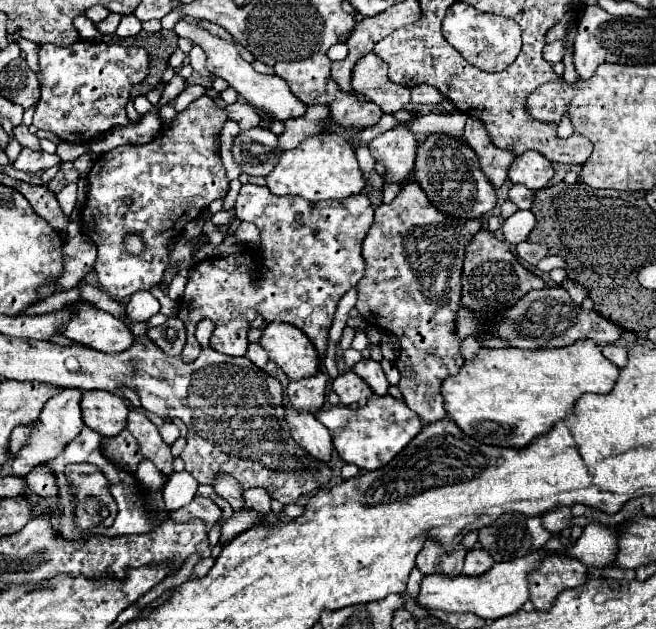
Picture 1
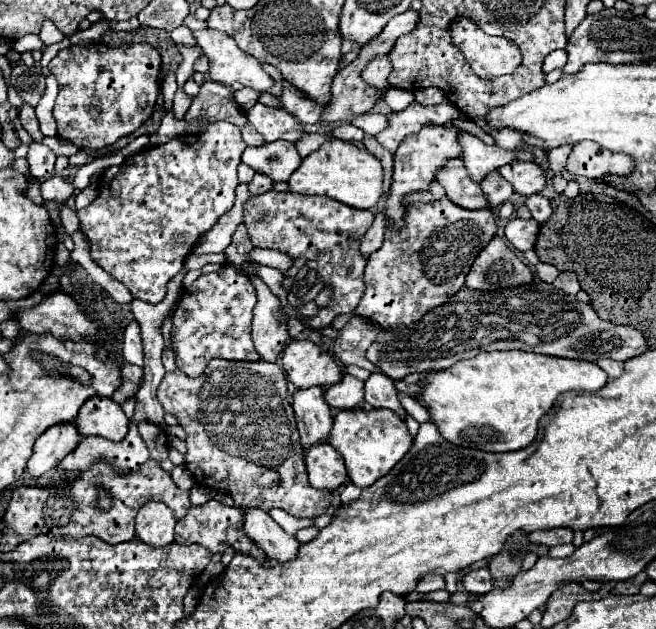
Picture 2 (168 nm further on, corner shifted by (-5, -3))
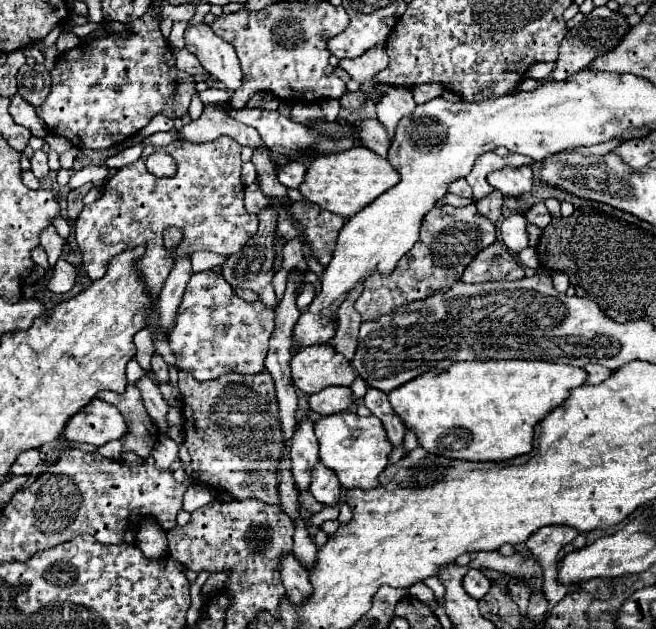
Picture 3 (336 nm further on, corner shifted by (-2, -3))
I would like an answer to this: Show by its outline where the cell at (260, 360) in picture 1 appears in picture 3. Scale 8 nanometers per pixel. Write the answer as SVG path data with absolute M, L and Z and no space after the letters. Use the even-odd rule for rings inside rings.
M265 208L263 214L259 214L259 230L257 230L257 234L243 246L243 250L239 254L229 256L227 262L223 264L223 278L229 284L235 284L239 288L249 288L249 290L257 292L261 296L261 302L267 308L277 306L275 290L271 286L273 276L275 276L275 250L273 250L275 226L277 226L277 208Z

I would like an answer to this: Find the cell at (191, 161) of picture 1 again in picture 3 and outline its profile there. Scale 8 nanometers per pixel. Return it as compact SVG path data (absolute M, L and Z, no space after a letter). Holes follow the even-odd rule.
M223 136L215 142L207 144L193 144L187 140L173 140L169 146L165 146L167 152L173 154L177 162L177 174L173 178L157 178L145 168L147 152L133 164L121 168L111 180L105 182L103 196L85 206L83 212L79 214L75 222L75 238L79 244L79 250L83 252L83 268L91 280L103 278L107 264L113 256L133 250L137 246L145 246L145 254L139 260L139 272L143 274L143 282L147 290L151 292L153 298L159 296L163 282L167 280L167 274L171 272L173 266L173 254L165 250L163 246L163 230L169 226L177 226L183 230L183 242L175 250L177 256L183 254L193 254L197 250L207 250L207 252L217 252L231 256L243 248L243 244L257 232L257 216L251 216L245 206L243 206L243 184L241 184L241 146Z

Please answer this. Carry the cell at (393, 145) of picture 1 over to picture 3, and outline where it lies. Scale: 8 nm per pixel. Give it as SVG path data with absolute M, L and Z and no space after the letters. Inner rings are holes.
M387 88L381 98L377 100L377 118L381 124L387 128L389 136L395 134L397 122L405 116L411 114L415 108L415 100L409 88Z

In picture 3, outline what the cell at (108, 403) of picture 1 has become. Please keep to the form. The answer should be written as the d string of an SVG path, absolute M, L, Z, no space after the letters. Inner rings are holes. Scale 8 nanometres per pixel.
M93 398L83 410L67 420L63 436L69 442L87 442L103 446L111 440L123 438L127 432L125 418L119 410L99 398Z

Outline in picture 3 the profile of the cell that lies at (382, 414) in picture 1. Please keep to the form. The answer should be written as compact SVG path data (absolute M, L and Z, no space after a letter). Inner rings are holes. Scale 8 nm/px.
M339 412L319 418L315 422L315 436L319 440L319 460L337 474L343 488L373 488L377 484L377 476L387 466L387 456L393 450L379 418L363 418L353 412Z

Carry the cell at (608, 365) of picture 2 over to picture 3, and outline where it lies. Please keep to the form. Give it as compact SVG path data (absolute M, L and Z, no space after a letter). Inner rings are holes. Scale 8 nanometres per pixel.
M587 364L585 372L587 372L587 382L589 384L601 384L605 378L611 376L611 370L607 370L607 368L599 366L599 364Z

